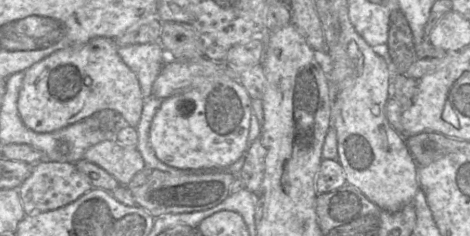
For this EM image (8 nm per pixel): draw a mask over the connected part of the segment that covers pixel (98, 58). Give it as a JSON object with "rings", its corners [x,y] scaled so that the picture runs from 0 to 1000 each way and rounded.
{"rings":[[[202,157],[174,191],[121,212],[53,297],[36,458],[55,538],[102,564],[221,462],[251,475],[270,530],[289,538],[306,428],[291,322],[260,258],[245,169]]]}

